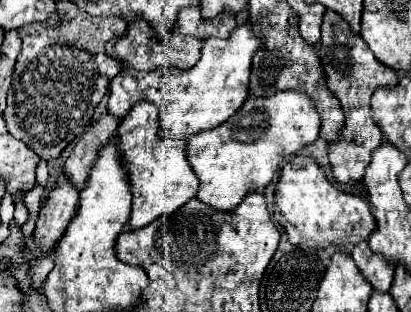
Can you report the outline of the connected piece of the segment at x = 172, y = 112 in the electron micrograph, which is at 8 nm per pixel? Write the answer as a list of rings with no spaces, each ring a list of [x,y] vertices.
[[[245,22],[243,26],[237,26],[227,40],[207,38],[201,48],[201,58],[191,70],[123,70],[113,78],[109,86],[107,112],[121,120],[137,102],[145,100],[157,104],[161,136],[169,140],[179,140],[203,130],[213,130],[221,122],[229,120],[247,100],[251,56],[261,46],[259,40],[261,38],[253,34],[249,22]]]

